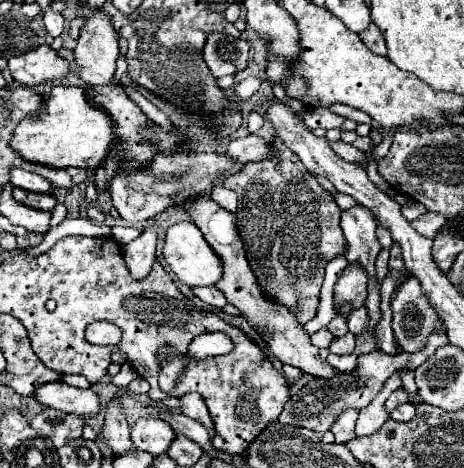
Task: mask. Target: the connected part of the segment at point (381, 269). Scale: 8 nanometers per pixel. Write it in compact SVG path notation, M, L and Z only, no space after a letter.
M382 249L377 256L376 262L375 262L375 268L376 268L376 277L379 281L379 284L382 283L383 279L386 277L388 271L389 271L389 256L390 252L389 250Z

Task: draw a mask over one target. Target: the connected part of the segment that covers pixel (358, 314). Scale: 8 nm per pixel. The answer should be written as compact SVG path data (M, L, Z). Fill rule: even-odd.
M363 306L352 311L348 318L347 324L349 331L354 335L357 335L365 329L368 322L369 316L367 315L367 309Z

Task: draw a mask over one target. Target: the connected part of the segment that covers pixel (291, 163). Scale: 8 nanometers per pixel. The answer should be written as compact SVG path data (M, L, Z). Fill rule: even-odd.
M275 137L271 147L273 153L267 159L247 163L241 171L227 175L225 187L239 195L237 229L259 287L267 297L281 301L295 315L299 325L305 325L317 315L325 265L345 249L343 231L339 227L341 209L333 195L299 163L283 139ZM285 239L293 239L293 247Z

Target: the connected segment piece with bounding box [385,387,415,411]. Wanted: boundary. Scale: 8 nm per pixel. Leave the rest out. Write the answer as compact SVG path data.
M399 387L397 391L393 391L393 393L389 395L385 407L387 407L387 411L393 411L395 407L399 407L401 403L407 403L407 401L415 401L415 399L411 399L411 395L409 395L403 387Z

